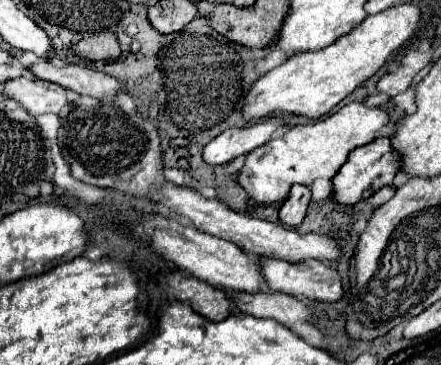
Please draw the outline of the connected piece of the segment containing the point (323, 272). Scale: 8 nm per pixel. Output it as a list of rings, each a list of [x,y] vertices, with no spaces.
[[[257,258],[261,266],[261,274],[269,290],[273,292],[285,292],[289,296],[305,296],[309,300],[323,300],[323,302],[335,302],[343,296],[343,286],[339,280],[339,274],[335,268],[317,262],[313,258],[303,260],[303,262],[285,262],[277,258]]]

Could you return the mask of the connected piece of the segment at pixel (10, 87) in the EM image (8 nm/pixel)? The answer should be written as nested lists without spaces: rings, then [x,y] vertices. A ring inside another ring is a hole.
[[[23,76],[11,82],[5,82],[1,90],[9,98],[13,98],[19,106],[27,108],[33,116],[39,116],[45,112],[59,114],[69,104],[65,88],[53,82],[39,80],[35,76]]]

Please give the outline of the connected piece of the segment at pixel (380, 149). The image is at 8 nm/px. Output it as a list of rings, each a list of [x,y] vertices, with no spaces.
[[[377,138],[375,142],[361,146],[359,150],[351,152],[351,158],[339,168],[339,172],[333,178],[333,192],[331,198],[337,204],[343,206],[353,206],[359,200],[369,198],[383,186],[393,186],[393,178],[399,172],[399,158],[395,156],[395,150],[391,150],[391,138]]]

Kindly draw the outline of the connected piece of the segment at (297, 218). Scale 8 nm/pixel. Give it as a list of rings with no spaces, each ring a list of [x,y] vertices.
[[[293,186],[291,188],[291,196],[283,202],[281,210],[279,210],[279,218],[285,226],[297,228],[303,218],[305,218],[305,210],[309,206],[311,200],[311,188],[307,186]]]

